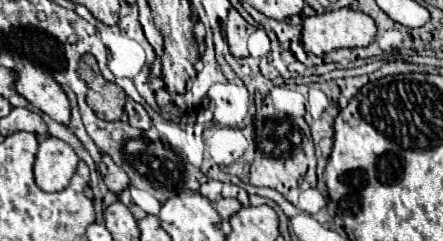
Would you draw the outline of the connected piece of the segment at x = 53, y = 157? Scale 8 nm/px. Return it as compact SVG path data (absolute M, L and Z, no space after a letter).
M47 137L39 143L33 169L35 181L47 193L63 191L67 189L67 183L71 183L71 175L75 175L77 165L79 157L75 155L71 145L63 143L61 139Z

